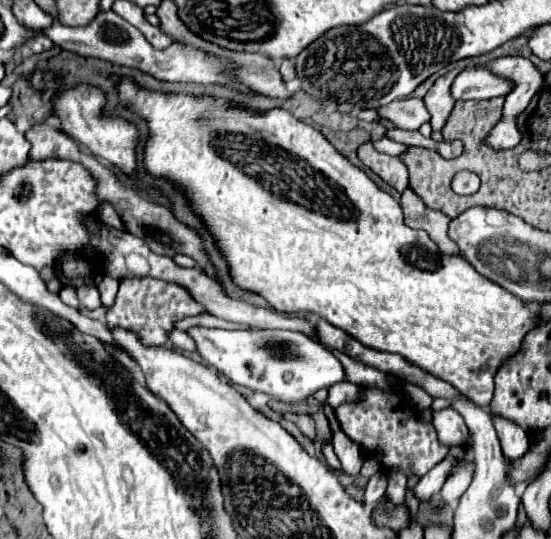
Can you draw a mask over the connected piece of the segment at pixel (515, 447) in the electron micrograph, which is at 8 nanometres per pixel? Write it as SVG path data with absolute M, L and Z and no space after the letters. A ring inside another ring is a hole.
M494 417L494 427L496 427L496 433L500 437L500 445L502 445L502 453L504 457L512 463L520 457L524 457L524 453L528 453L530 449L530 441L528 441L528 435L512 421L508 419L502 419L502 417Z

